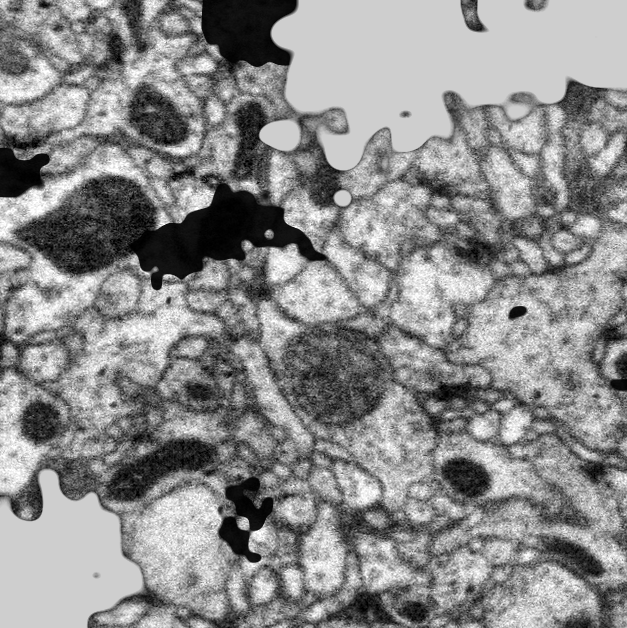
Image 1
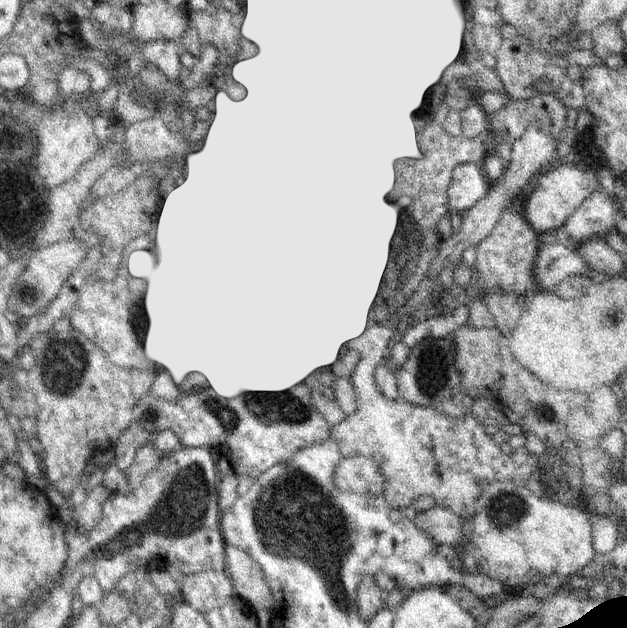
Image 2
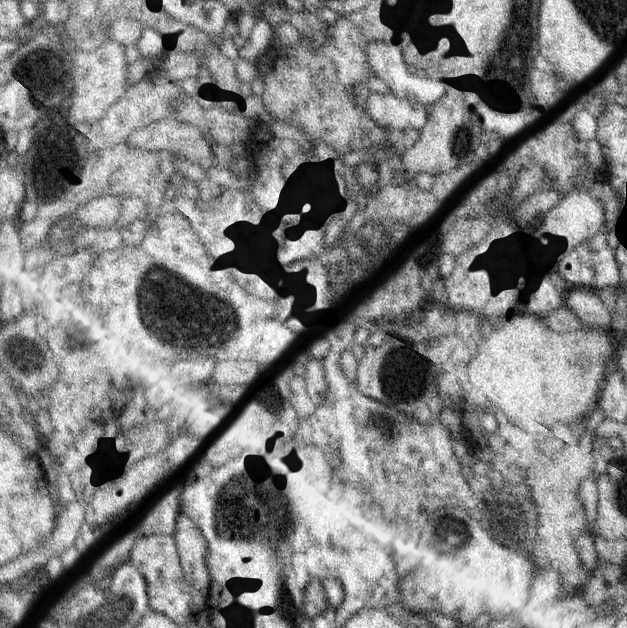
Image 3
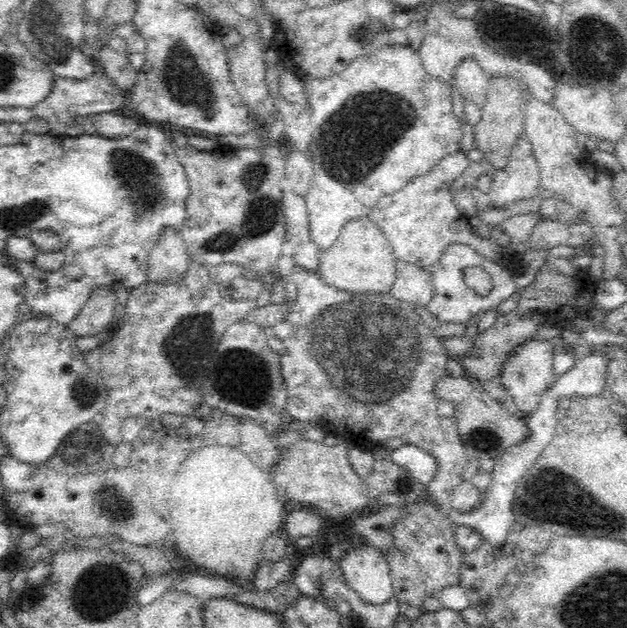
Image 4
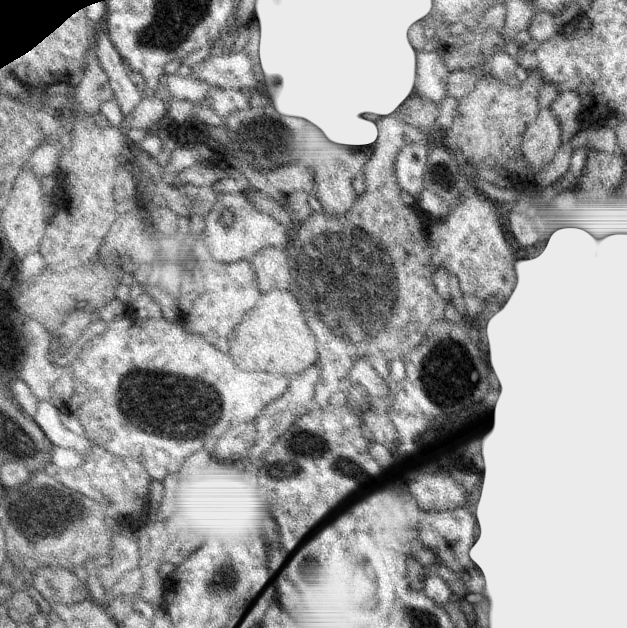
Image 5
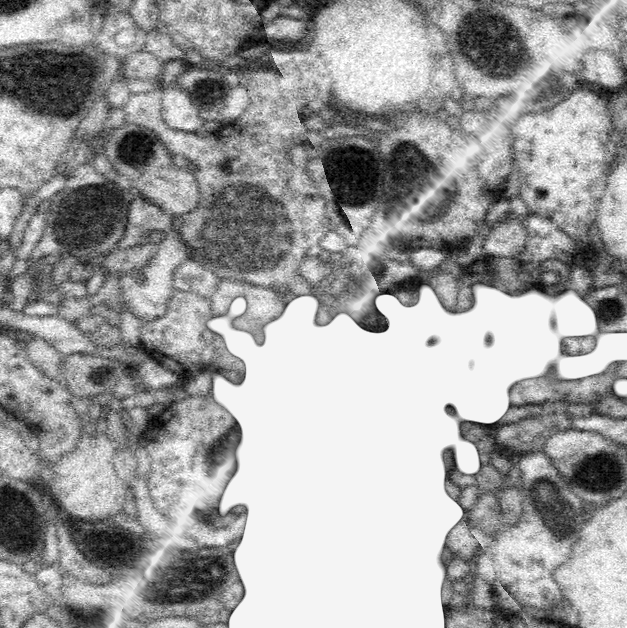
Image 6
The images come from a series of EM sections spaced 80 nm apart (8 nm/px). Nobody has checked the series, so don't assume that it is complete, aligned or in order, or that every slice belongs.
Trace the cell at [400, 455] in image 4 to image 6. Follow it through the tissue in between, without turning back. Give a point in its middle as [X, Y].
[179, 114]

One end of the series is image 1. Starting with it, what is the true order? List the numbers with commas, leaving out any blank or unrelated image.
1, 2, 3, 4, 5, 6

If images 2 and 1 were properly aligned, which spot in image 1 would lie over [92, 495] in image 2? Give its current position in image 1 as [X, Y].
[193, 31]

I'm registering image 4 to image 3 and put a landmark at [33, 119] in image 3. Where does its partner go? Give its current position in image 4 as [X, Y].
[565, 21]

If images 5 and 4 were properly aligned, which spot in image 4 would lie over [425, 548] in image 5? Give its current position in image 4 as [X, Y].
[65, 264]

